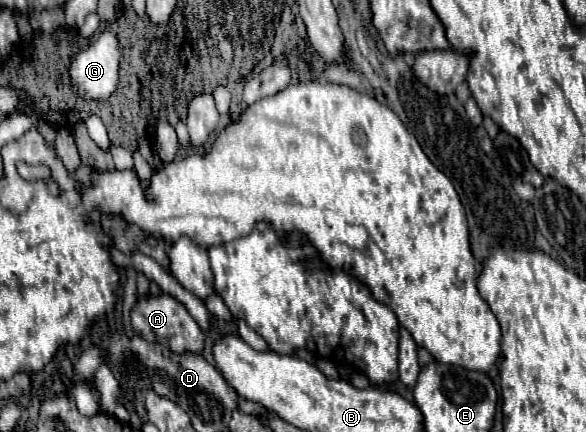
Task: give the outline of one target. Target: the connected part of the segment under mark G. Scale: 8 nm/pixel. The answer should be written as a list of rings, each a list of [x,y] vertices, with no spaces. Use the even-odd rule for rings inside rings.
[[[102,31],[100,37],[70,65],[70,83],[86,99],[106,99],[118,87],[122,51],[116,33]]]

